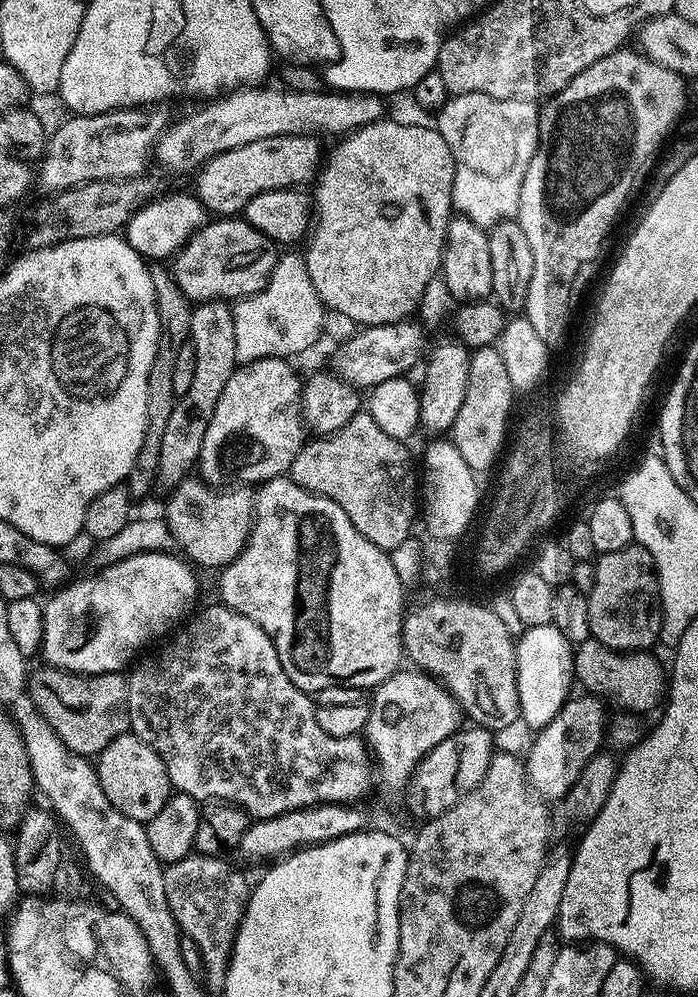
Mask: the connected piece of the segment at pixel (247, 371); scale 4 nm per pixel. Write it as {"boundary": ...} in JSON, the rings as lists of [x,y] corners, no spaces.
{"boundary":[[[267,356],[237,367],[232,373],[230,382],[226,382],[226,390],[222,390],[222,398],[218,398],[214,406],[214,418],[210,418],[210,426],[206,426],[206,438],[202,438],[198,466],[204,470],[205,477],[225,472],[240,480],[263,482],[291,469],[298,450],[306,442],[306,421],[302,376],[288,364],[291,363],[287,359]]]}

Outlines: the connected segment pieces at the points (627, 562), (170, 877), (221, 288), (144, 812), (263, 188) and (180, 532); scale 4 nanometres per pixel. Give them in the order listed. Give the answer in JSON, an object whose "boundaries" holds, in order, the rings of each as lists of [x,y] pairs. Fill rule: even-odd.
{"boundaries":[[[[631,542],[622,550],[597,555],[594,560],[592,589],[586,593],[591,639],[613,650],[648,650],[660,638],[660,582],[656,579],[656,564],[647,547],[639,548],[637,544]]],[[[189,854],[176,863],[169,863],[164,868],[165,894],[168,899],[168,908],[176,920],[176,927],[185,937],[188,936],[196,943],[204,964],[208,967],[208,976],[219,981],[228,970],[228,957],[232,952],[232,940],[236,934],[236,927],[246,903],[246,887],[236,876],[231,876],[232,868],[224,860],[215,860],[212,856],[196,856]]],[[[216,218],[212,221],[213,224],[205,223],[192,232],[183,247],[175,253],[176,261],[170,264],[172,279],[192,302],[229,298],[228,296],[232,296],[231,298],[251,296],[264,286],[273,266],[276,265],[278,256],[277,253],[272,253],[273,243],[259,230],[250,226],[244,218]]],[[[135,734],[115,736],[99,752],[94,764],[97,778],[109,802],[130,819],[147,822],[162,810],[170,795],[168,771],[162,758]]],[[[299,135],[268,137],[207,159],[196,176],[193,193],[205,211],[216,216],[234,216],[243,211],[249,198],[275,188],[291,189],[302,180],[311,181],[311,139]]],[[[201,477],[184,478],[172,490],[166,502],[166,518],[164,524],[167,533],[178,542],[179,546],[186,552],[189,559],[195,565],[202,565],[213,570],[224,567],[244,547],[248,533],[251,529],[251,501],[242,490],[232,493],[222,490],[210,490]]]]}

